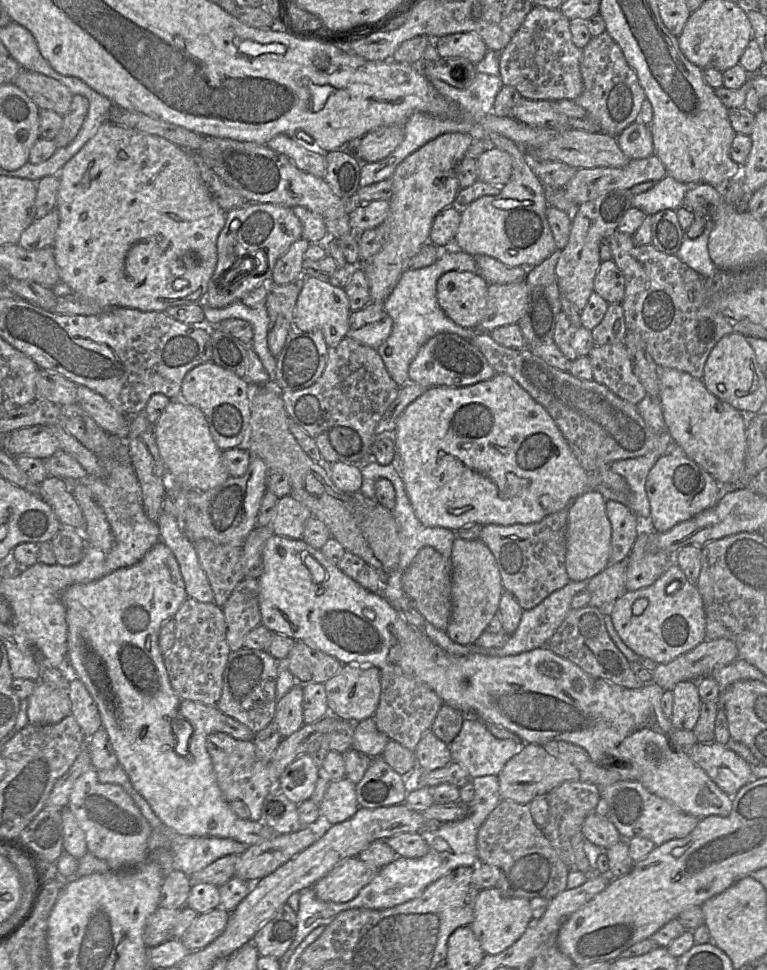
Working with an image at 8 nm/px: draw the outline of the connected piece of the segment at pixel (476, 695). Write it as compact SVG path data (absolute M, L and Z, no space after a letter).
M273 534L265 542L262 558L264 568L258 578L261 624L272 633L303 641L343 665L369 665L380 670L399 668L402 674L433 690L443 704L461 713L475 712L480 720L513 732L524 744L543 746L549 741L565 741L579 746L594 763L629 768L633 781L699 819L708 816L726 817L731 813L732 798L691 760L686 749L675 744L675 729L660 706L665 689L659 685L650 682L637 689L616 685L590 675L546 646L509 656L479 653L453 656L433 643L420 629L408 624L380 593L363 588L337 565L330 563L320 550L312 548L302 539Z

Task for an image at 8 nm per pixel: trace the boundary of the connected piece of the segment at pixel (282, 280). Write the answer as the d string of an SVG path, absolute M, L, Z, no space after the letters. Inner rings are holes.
M305 239L293 242L274 267L271 281L277 285L293 282L304 272L304 253L310 243Z

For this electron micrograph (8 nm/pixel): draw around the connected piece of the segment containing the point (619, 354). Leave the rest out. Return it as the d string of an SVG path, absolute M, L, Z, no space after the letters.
M624 343L594 346L588 354L593 380L604 385L621 399L637 405L647 392L633 372L633 365Z

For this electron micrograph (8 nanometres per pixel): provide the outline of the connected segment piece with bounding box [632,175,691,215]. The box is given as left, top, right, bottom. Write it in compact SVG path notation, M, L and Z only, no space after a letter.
M666 175L649 190L633 197L632 207L653 215L664 209L676 211L683 207L683 199L691 185Z

